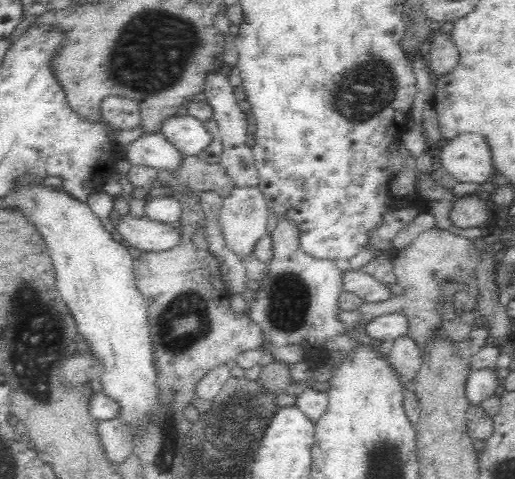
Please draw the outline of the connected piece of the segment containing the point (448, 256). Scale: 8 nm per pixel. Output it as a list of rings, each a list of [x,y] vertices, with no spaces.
[[[436,226],[421,232],[407,246],[397,250],[397,256],[393,258],[393,271],[398,279],[397,284],[403,289],[403,294],[395,295],[393,299],[387,301],[364,302],[355,307],[355,312],[359,312],[357,331],[365,334],[366,327],[379,316],[393,313],[405,314],[410,323],[408,337],[418,344],[422,356],[424,342],[431,336],[435,336],[441,326],[437,305],[444,300],[442,295],[449,295],[449,299],[453,301],[452,306],[457,312],[475,312],[479,297],[477,279],[475,279],[477,262],[478,250],[468,238]]]

